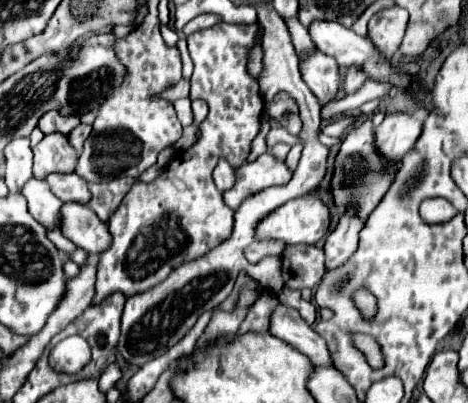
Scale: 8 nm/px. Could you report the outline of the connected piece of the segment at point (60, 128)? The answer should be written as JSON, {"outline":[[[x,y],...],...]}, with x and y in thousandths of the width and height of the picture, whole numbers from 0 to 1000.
{"outline":[[[109,275],[109,280],[96,280],[96,285],[88,290],[83,320],[88,320],[96,335],[105,335],[105,330],[147,335],[169,305],[173,305],[173,300],[169,300],[169,290],[160,290],[160,285],[143,285],[143,290],[139,290],[139,285],[130,285],[130,280]]]}

